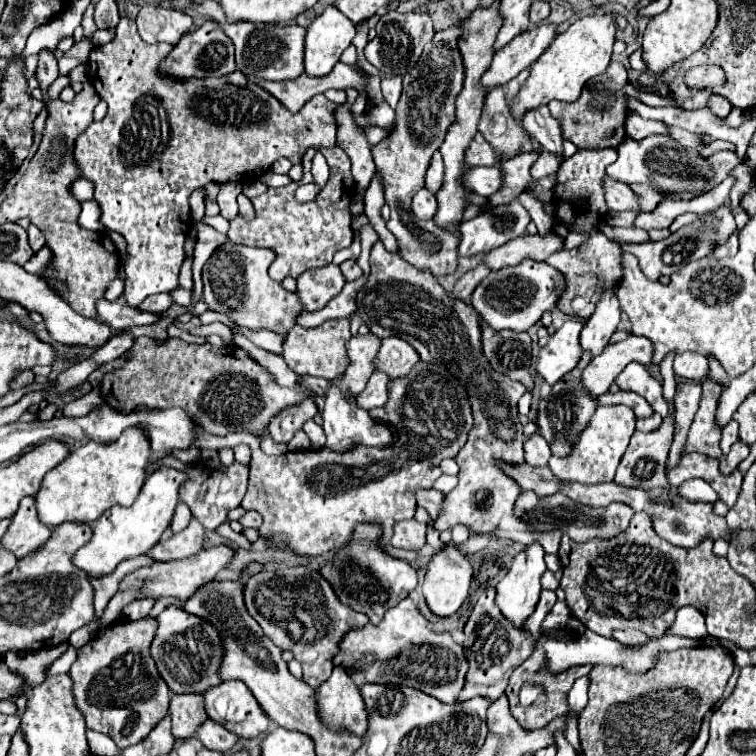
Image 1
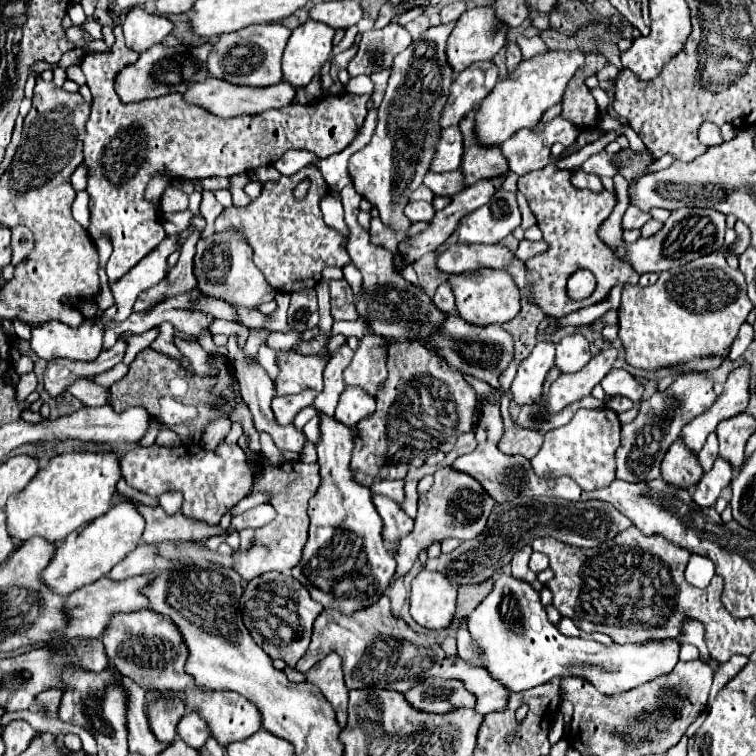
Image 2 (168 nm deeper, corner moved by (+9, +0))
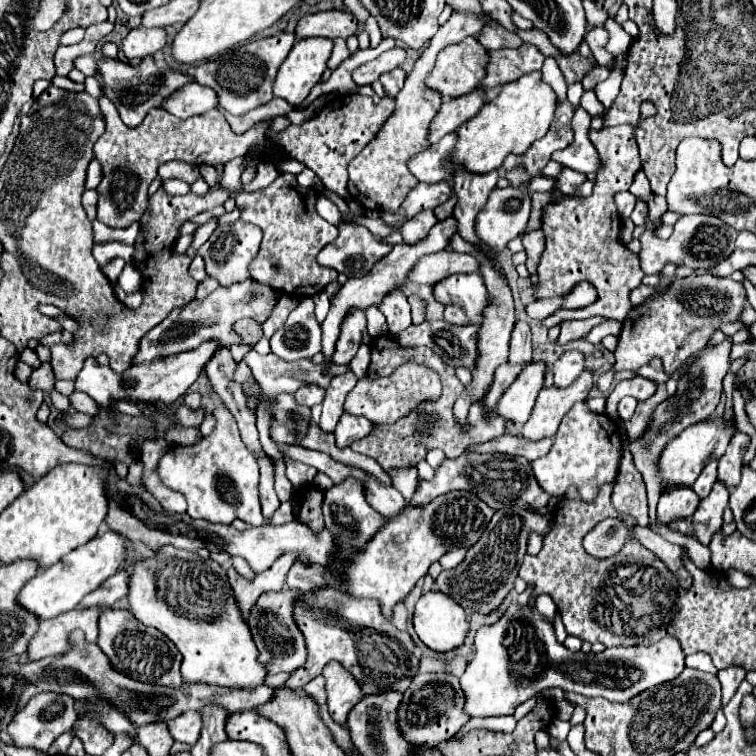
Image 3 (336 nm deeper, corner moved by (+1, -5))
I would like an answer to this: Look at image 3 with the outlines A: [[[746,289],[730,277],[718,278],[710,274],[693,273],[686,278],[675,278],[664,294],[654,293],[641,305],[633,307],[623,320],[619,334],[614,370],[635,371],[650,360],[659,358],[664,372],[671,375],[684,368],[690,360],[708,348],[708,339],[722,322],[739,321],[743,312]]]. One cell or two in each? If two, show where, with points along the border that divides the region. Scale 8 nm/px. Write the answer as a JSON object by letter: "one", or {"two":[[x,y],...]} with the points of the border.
{"A":"one"}

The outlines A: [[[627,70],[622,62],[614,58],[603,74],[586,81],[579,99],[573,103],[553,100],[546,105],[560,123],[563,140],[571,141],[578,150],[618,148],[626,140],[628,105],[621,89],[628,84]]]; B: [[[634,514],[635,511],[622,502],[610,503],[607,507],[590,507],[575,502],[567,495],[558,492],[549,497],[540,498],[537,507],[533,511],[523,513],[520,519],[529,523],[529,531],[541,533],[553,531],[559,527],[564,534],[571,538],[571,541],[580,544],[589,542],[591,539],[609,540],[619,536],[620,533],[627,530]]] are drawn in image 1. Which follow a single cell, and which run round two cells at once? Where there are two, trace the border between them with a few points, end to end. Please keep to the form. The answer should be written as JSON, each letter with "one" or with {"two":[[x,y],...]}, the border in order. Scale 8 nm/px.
{"A":"one","B":"one"}

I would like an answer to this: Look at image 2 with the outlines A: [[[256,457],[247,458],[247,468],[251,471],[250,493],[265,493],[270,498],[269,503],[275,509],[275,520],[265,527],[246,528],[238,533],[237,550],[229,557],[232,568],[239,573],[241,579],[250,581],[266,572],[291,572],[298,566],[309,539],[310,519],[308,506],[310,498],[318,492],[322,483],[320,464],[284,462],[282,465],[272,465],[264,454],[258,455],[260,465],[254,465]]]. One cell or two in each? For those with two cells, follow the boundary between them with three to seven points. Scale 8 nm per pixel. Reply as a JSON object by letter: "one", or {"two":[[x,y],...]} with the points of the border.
{"A":"one"}

